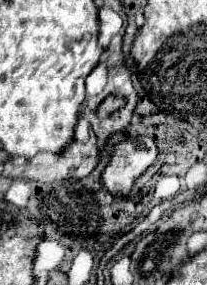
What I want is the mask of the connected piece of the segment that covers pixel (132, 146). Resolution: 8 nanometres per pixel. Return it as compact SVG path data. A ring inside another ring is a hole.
M127 139L115 145L109 165L103 171L103 185L119 197L129 195L137 177L155 163L157 145L153 139Z

